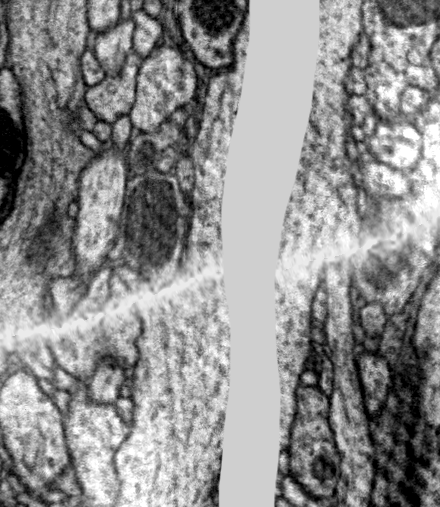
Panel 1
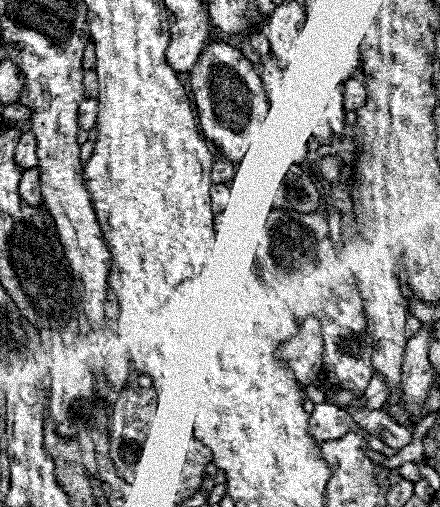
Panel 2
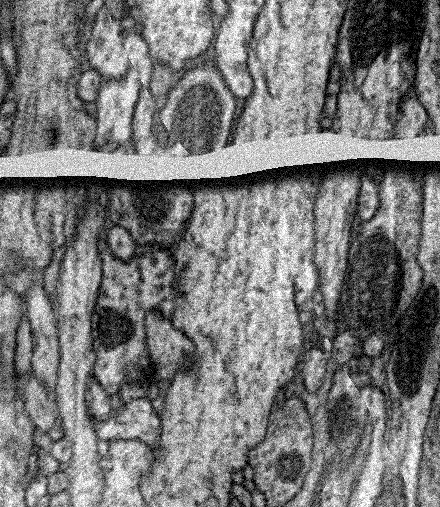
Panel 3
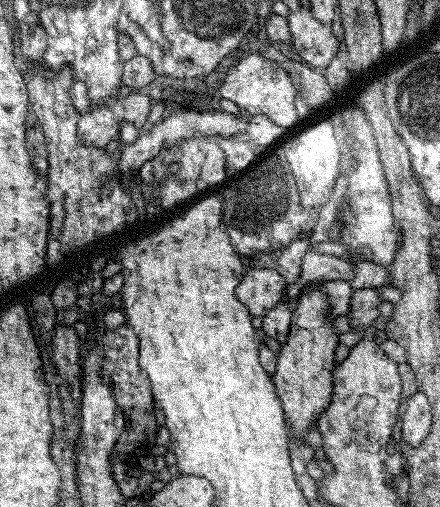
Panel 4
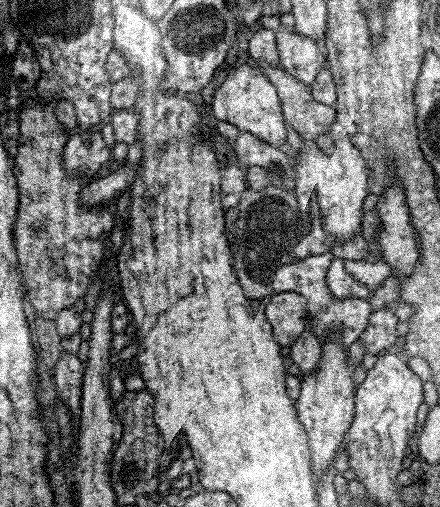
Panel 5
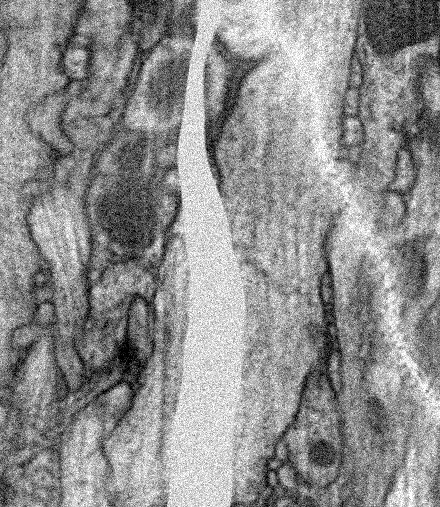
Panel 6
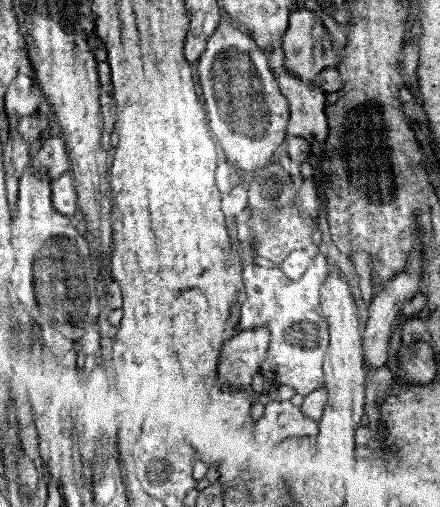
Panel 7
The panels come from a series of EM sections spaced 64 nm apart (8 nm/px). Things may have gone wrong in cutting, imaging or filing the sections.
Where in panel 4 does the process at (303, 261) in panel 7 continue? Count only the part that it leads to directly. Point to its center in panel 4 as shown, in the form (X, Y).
(317, 268)

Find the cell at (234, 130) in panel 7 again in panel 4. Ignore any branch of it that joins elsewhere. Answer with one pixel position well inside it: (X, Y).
(258, 85)

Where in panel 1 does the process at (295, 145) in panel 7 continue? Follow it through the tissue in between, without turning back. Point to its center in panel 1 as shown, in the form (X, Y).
(102, 132)

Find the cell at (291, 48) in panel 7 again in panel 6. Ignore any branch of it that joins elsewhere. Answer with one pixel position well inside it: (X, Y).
(109, 13)

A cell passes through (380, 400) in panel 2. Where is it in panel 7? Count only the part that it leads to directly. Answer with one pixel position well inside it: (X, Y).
(313, 408)

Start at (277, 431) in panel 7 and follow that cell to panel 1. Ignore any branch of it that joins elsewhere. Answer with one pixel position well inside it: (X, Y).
(123, 406)

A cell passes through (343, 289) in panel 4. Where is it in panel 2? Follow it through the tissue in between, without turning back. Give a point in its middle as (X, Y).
(347, 344)

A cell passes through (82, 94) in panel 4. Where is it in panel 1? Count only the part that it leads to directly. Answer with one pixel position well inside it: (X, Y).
(412, 100)

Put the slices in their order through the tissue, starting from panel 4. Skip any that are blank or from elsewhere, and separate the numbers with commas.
4, 5, 1, 6, 2, 3, 7

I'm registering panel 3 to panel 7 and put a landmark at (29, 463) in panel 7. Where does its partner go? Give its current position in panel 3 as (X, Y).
(431, 462)

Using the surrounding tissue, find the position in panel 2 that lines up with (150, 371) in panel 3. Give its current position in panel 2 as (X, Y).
(316, 381)

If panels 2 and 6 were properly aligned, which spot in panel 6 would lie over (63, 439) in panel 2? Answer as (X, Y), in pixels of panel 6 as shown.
(386, 446)

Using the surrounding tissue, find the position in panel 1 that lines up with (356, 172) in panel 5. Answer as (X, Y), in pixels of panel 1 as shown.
(90, 182)

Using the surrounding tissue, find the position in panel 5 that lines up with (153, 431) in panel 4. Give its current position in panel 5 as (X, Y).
(175, 447)

